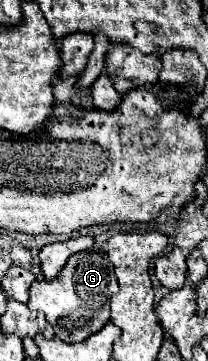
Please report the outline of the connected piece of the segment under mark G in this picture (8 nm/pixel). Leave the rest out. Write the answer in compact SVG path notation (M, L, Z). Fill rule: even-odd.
M84 250L68 258L60 274L46 282L36 280L30 284L30 310L42 310L46 320L54 328L60 340L66 344L76 344L96 334L110 320L110 298L118 292L118 282L114 276L114 266L102 252Z

